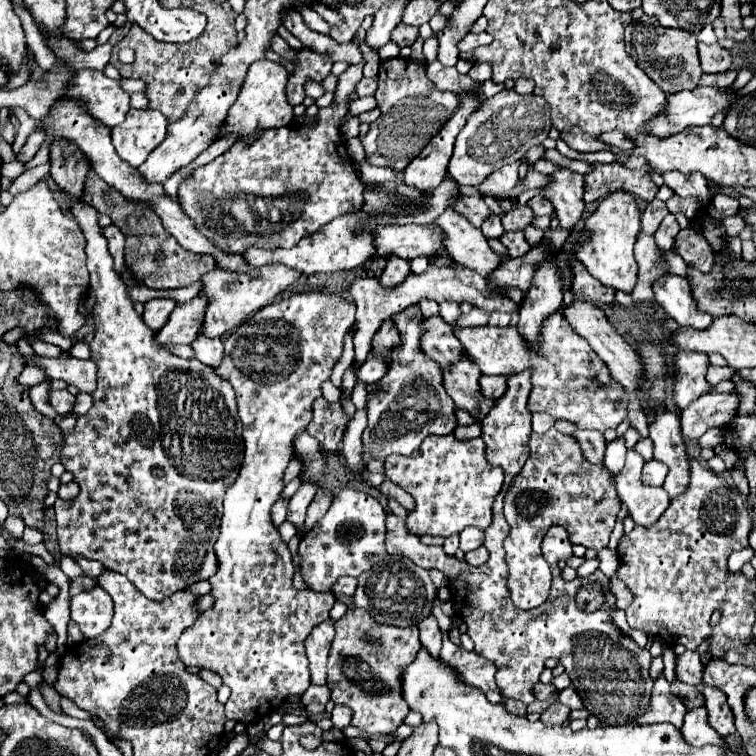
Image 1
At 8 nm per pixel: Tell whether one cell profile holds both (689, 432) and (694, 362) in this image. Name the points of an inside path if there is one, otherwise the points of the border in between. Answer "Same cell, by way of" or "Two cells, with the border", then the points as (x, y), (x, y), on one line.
Two cells, with the border (681, 411), (684, 411), (700, 396), (705, 396), (712, 392), (732, 393), (735, 391)

